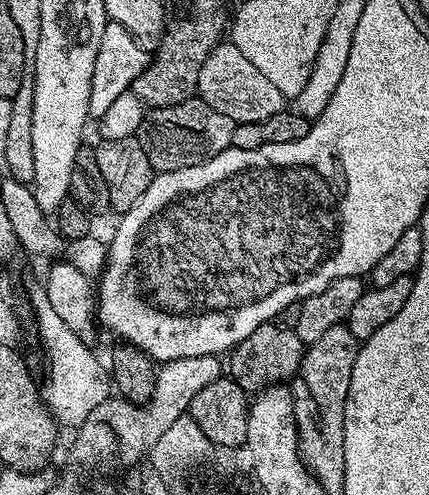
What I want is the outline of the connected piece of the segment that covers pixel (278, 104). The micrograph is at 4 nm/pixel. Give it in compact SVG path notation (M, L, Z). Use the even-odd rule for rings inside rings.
M220 41L205 57L199 74L198 98L203 99L217 113L225 113L235 124L249 121L265 121L265 117L273 117L273 113L285 110L285 97L277 85L269 82L269 77L253 65L253 61L245 58L245 53L237 49L230 41Z

